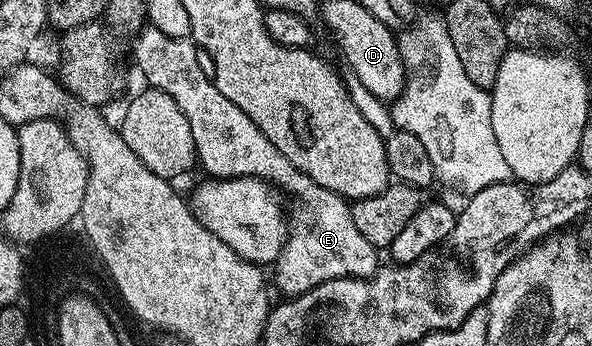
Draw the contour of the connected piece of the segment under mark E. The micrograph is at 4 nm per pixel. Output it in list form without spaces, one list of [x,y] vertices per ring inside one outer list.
[[[147,25],[134,36],[134,39],[136,65],[143,70],[144,77],[148,79],[146,82],[150,86],[161,89],[161,93],[169,93],[169,97],[173,97],[173,101],[177,101],[177,109],[181,109],[181,113],[185,113],[185,121],[189,121],[189,129],[193,129],[195,158],[201,167],[203,163],[204,169],[209,173],[208,176],[218,180],[240,179],[248,175],[254,179],[263,179],[288,196],[290,196],[289,194],[295,195],[295,212],[292,210],[289,215],[287,240],[278,259],[273,264],[275,283],[284,291],[282,293],[284,296],[301,296],[314,286],[321,285],[322,282],[333,281],[341,277],[370,279],[379,270],[380,252],[373,245],[369,245],[369,241],[365,241],[365,237],[361,237],[357,225],[353,225],[351,203],[343,196],[317,185],[308,175],[298,171],[280,153],[277,145],[273,145],[273,141],[269,141],[269,137],[265,137],[265,133],[261,133],[261,129],[257,129],[257,125],[253,125],[253,121],[249,121],[249,117],[245,117],[245,113],[241,113],[241,109],[237,109],[237,105],[233,105],[233,101],[229,101],[229,97],[225,97],[225,93],[221,93],[221,89],[217,89],[208,68],[206,66],[203,68],[199,64],[200,48],[196,47],[190,38],[165,37],[165,33],[161,33],[161,29]]]

